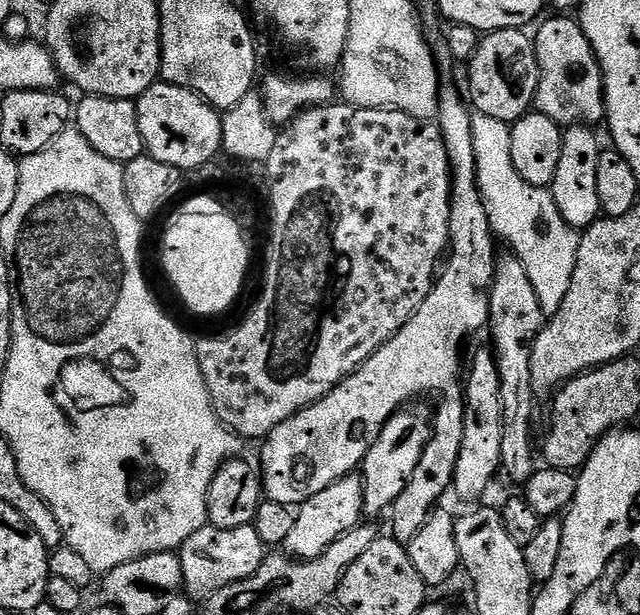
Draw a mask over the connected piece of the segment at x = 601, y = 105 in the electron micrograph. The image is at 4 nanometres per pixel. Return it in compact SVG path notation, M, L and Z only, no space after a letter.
M570 16L554 17L558 18L548 19L533 35L540 68L533 109L563 128L601 123L606 116L606 93L596 52L579 22Z

